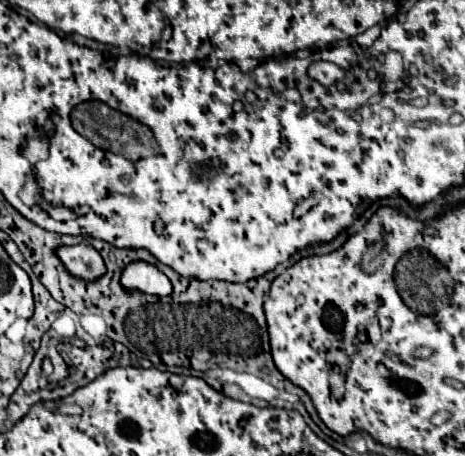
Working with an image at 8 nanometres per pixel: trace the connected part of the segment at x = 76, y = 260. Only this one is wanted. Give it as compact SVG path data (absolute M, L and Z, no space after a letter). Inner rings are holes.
M55 248L55 256L59 256L67 272L79 280L99 280L107 270L99 252L59 252L59 248Z

